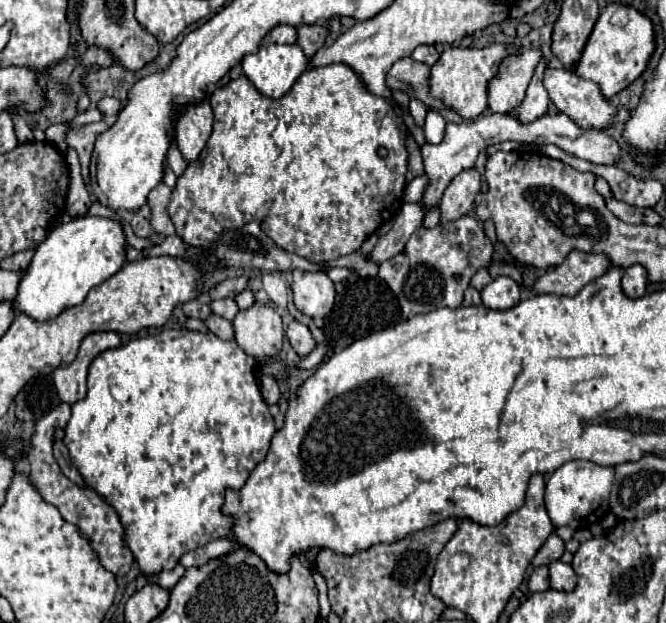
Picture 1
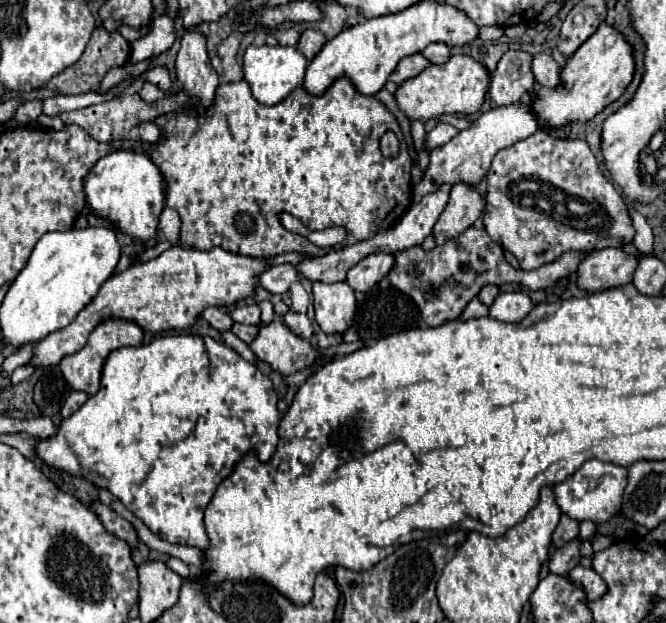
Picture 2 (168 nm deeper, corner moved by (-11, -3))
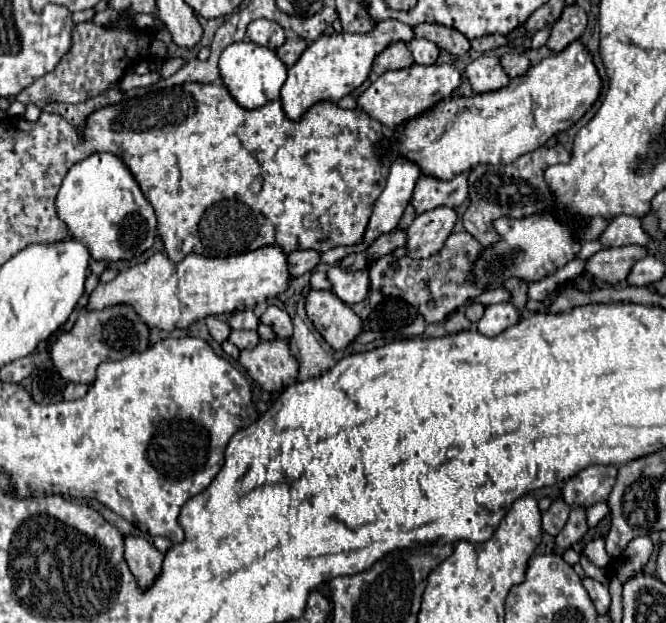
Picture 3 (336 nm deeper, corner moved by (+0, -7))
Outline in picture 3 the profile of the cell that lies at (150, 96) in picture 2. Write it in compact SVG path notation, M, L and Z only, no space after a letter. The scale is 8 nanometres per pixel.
M174 57L174 59L164 61L164 63L162 63L162 69L160 69L162 77L164 77L164 79L166 79L166 77L170 77L170 75L172 75L172 73L176 73L184 63L186 63L186 61L184 61L182 57Z

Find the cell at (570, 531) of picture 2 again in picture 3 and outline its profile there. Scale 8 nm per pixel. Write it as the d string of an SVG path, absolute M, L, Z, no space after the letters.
M554 499L550 509L542 515L542 529L552 537L556 537L562 531L564 523L568 521L568 513L570 513L570 507L562 499Z

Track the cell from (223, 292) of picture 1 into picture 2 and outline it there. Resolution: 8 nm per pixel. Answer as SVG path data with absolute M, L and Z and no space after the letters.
M277 265L259 275L259 287L269 291L271 295L285 293L293 281L299 281L299 275L295 275L293 265Z

